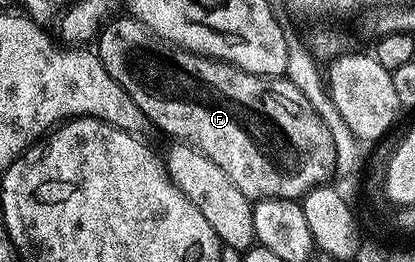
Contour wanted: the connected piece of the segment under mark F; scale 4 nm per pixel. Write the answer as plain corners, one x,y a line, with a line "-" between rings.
131,18
123,19
116,20
109,26
108,40
101,42
98,55
102,66
106,66
106,74
110,74
110,78
114,78
114,82
118,82
118,86
122,86
122,90
126,90
130,98
134,98
134,102
144,111
144,115
155,127
157,124
166,135
173,136
173,141
183,142
189,148
201,152
206,158
210,158
210,162
214,162
214,166
222,166
222,170
226,170
226,178
230,178
230,182
234,182
234,186
238,186
238,190
242,190
242,194
246,194
253,202
257,200
299,201
313,188
327,185
331,181
328,179
336,172
334,139
322,118
315,112
314,107
310,106
306,96
300,93
288,79
255,76
249,72
243,72
240,68
235,68
233,64
226,64
223,60
211,60
208,56
197,56
194,52
185,52
183,48
175,46
166,47
165,41
150,32
142,22

